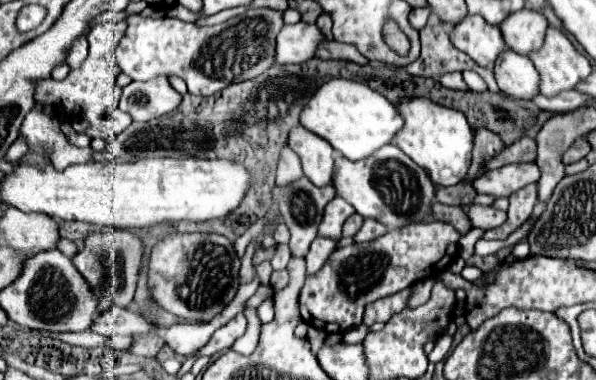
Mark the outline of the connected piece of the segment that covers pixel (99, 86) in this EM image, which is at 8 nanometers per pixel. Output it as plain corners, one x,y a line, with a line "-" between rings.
124,20
96,24
88,32
90,48
88,48
88,58
84,60
84,64
78,70
70,70
70,74
62,82
56,82
52,78
42,80
36,86
36,102
52,104
52,106
56,106
58,112
66,114
68,118
78,116
80,112
84,112
86,108
90,108
94,104
106,104
106,110
118,106
118,98
120,98
122,88
116,84
116,78
120,74
120,66
114,58
114,50
116,50
122,36
124,36

